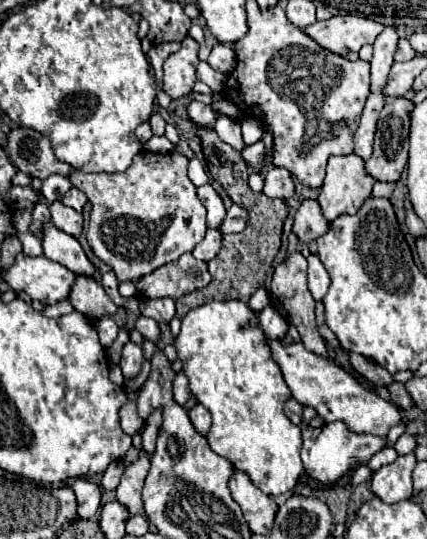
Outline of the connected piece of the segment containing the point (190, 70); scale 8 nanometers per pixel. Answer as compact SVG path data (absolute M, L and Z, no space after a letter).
M185 37L181 41L181 49L177 53L171 53L163 65L163 91L169 93L173 99L185 97L191 93L195 81L197 81L197 57L199 43L191 37Z

